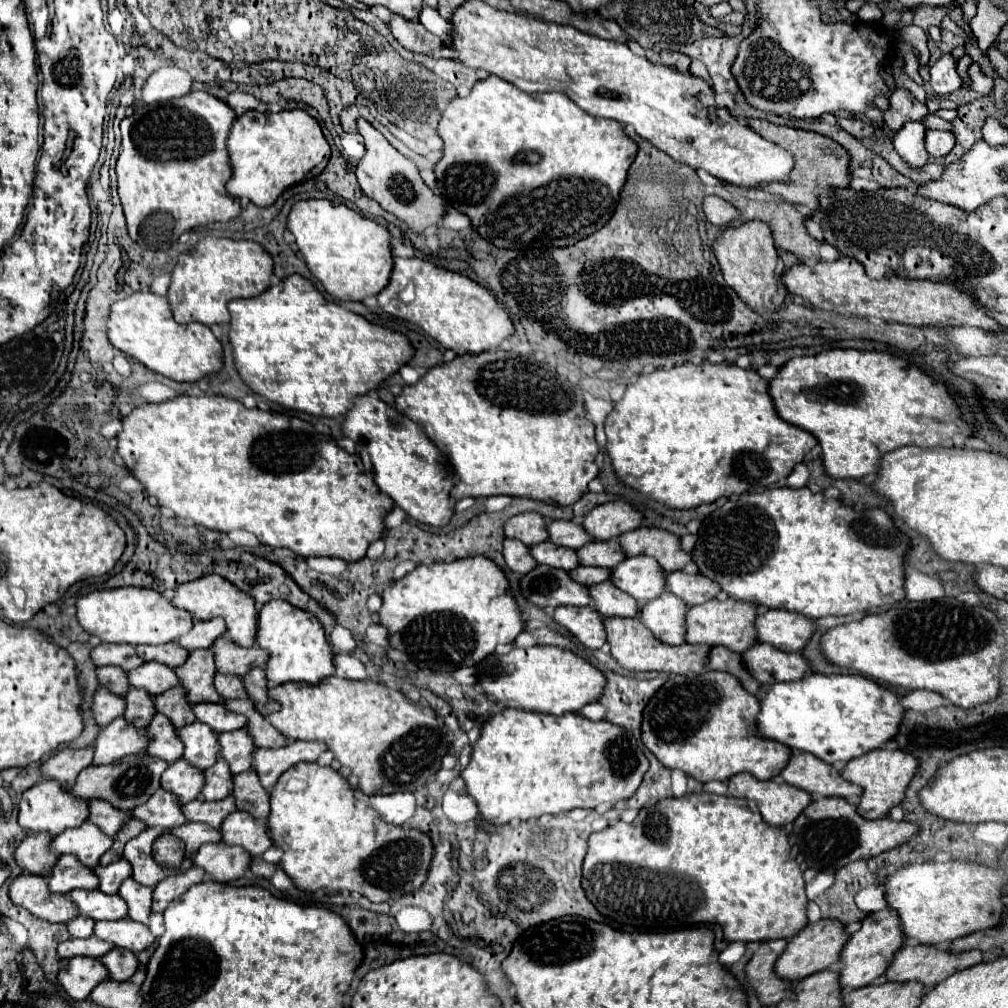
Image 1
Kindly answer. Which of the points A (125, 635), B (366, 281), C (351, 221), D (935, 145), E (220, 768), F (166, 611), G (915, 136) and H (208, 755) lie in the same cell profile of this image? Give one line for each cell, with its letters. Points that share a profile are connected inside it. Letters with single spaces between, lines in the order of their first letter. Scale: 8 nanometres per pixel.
A F
B C
D
E
G
H

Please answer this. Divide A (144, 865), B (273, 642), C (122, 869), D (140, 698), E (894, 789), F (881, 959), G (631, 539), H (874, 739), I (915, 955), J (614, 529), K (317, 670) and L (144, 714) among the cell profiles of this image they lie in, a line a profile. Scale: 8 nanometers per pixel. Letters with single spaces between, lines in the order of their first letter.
A
B K
C
D L
E
F
G
H
I
J

